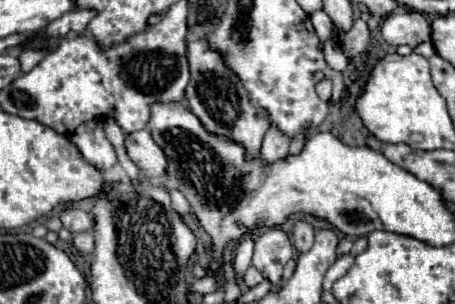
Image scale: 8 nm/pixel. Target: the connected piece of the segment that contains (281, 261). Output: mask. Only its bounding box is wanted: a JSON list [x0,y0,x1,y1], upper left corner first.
[252,228,294,286]

